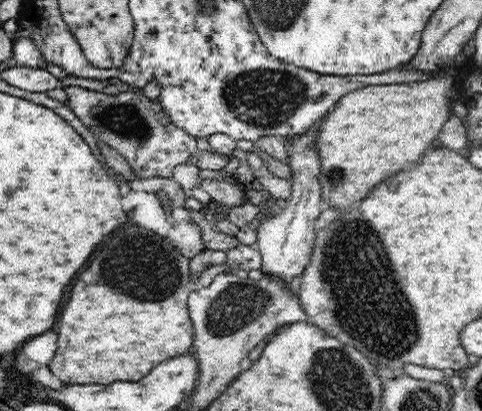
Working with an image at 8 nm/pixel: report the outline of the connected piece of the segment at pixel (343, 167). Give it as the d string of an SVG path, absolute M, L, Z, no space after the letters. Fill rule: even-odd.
M450 73L444 74L443 77L433 78L428 82L411 82L402 84L385 84L382 86L370 85L358 90L354 90L351 93L345 94L337 104L329 111L329 113L319 122L319 134L316 134L315 148L317 154L319 154L319 168L320 175L318 175L318 181L320 181L320 188L322 190L322 204L323 208L335 208L338 210L344 210L356 201L362 200L371 188L378 186L380 182L384 182L390 175L394 175L403 169L410 167L412 164L419 162L422 158L422 154L425 154L430 150L430 144L439 138L440 131L442 130L444 123L449 118L450 102L450 88L454 86Z

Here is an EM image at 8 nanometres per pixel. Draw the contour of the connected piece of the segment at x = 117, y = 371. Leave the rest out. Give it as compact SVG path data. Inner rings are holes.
M134 224L112 232L72 286L50 370L66 384L106 386L114 380L136 382L156 362L188 352L195 338L186 306L191 293L188 265L189 258L164 235Z

